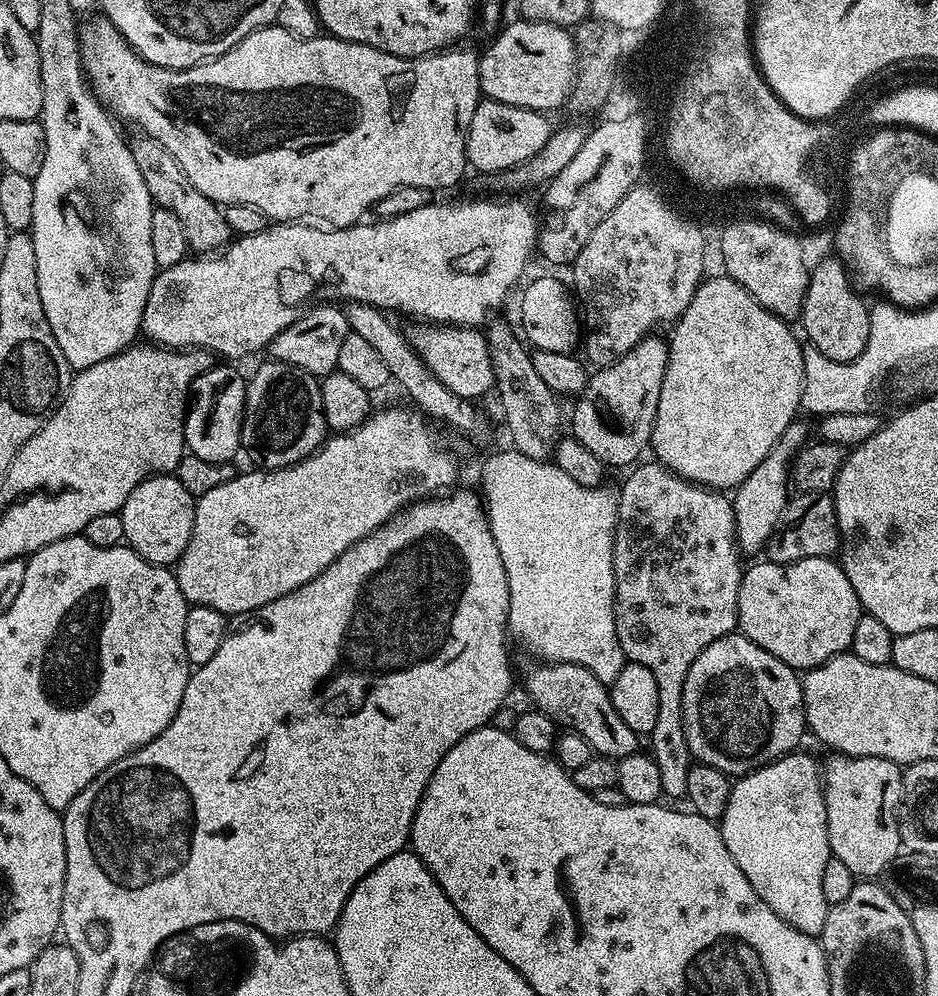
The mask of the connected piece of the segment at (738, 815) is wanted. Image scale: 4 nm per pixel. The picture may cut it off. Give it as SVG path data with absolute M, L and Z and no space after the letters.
M804 751L787 752L766 766L739 777L732 785L730 802L726 802L724 818L719 821L718 827L726 842L726 850L730 850L734 862L738 862L742 874L746 874L746 882L754 886L758 898L762 898L762 902L766 902L778 918L790 922L790 926L799 932L819 937L826 926L830 907L826 894L822 894L822 870L826 870L826 862L833 859L833 855L826 830L822 764Z

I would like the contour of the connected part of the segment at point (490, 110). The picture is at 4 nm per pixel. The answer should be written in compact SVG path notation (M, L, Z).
M481 99L475 108L474 117L470 120L467 130L467 144L464 147L465 161L483 175L520 165L522 162L540 153L552 133L552 125L545 113L532 111L529 108L510 106L497 100Z

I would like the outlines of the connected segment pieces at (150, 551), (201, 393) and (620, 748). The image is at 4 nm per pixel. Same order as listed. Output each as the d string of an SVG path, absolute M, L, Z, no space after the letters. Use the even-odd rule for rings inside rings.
M175 474L146 478L141 484L134 486L134 490L130 490L126 502L119 510L127 547L134 549L142 559L148 560L151 564L175 565L186 550L190 542L190 534L194 530L196 501L197 497L192 496L190 490L182 486L182 482L178 482Z
M220 362L194 378L190 403L184 414L184 442L187 451L198 458L206 458L206 462L227 464L235 461L236 452L241 451L240 431L244 421L245 398L246 376L236 366Z
M536 662L524 676L524 688L536 703L535 711L547 714L561 729L582 734L595 755L619 758L637 751L638 734L618 718L609 685L594 678L582 665Z

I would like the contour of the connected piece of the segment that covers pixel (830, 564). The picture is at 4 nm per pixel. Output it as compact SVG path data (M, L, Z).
M826 556L793 560L791 564L763 563L744 568L744 577L738 590L736 619L742 635L750 638L750 642L762 646L762 650L774 654L774 658L778 658L786 666L797 670L817 668L830 658L849 651L854 638L854 626L858 626L862 609L850 578L846 578L839 563Z

